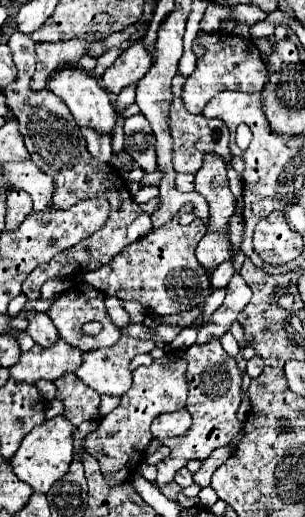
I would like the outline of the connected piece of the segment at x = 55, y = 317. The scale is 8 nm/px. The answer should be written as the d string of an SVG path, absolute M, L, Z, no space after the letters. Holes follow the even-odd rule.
M88 288L86 292L80 292L80 290L64 292L64 294L50 306L50 310L48 310L46 314L52 318L54 326L58 328L60 338L62 338L64 342L68 342L70 346L80 348L82 352L112 346L112 344L118 342L118 338L120 338L118 326L114 326L114 324L110 322L110 316L108 316L107 310L104 308L104 294L102 294L100 290L96 290L96 288ZM90 321L100 322L102 325L102 332L100 332L100 334L96 334L96 336L86 336L86 334L82 334L80 326L82 326L84 322Z

